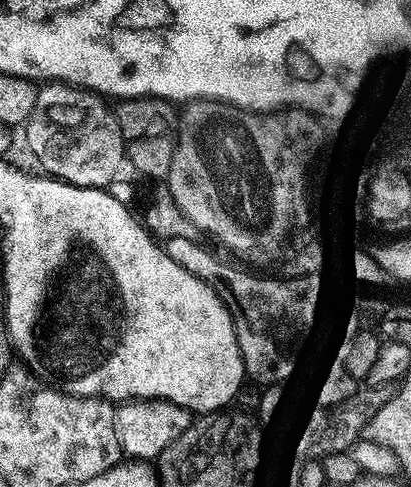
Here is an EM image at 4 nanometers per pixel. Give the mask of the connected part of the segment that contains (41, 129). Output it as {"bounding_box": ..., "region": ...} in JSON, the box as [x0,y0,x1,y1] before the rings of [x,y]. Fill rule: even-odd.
{"bounding_box":[23,81,123,187],"region":[[[46,81],[37,91],[35,108],[25,122],[23,133],[25,142],[31,153],[37,157],[46,175],[59,178],[63,182],[70,182],[73,186],[108,187],[109,181],[117,174],[117,169],[123,162],[123,143],[121,133],[117,127],[114,111],[107,107],[106,99],[92,90],[80,86],[71,86],[68,82]]]}

